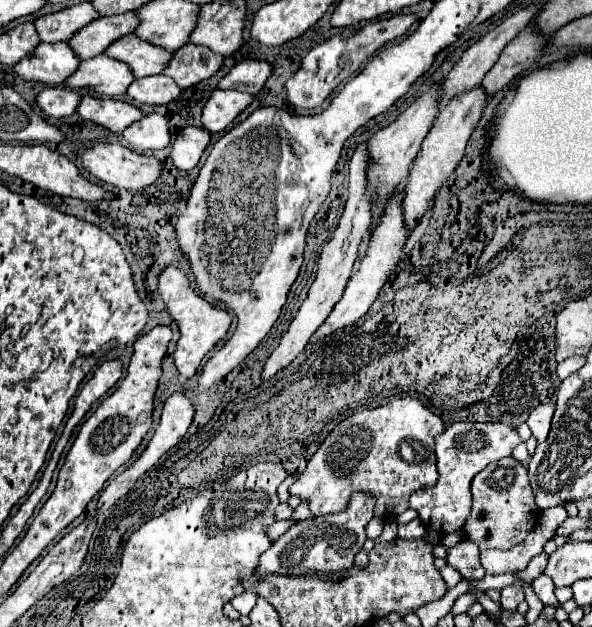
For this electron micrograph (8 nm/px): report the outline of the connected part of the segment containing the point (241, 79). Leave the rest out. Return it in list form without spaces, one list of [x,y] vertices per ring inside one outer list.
[[[244,60],[238,62],[218,84],[222,90],[238,90],[256,96],[262,92],[266,80],[272,74],[272,64],[266,60]]]

